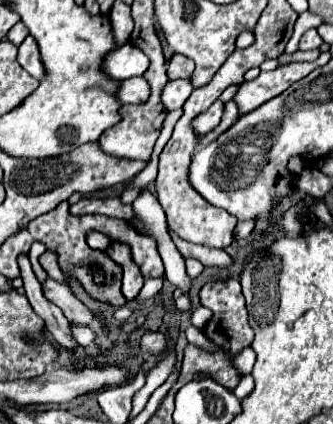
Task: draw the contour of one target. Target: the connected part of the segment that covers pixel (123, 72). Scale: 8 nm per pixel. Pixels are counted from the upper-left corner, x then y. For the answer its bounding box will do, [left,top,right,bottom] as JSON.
[101,43,149,81]

